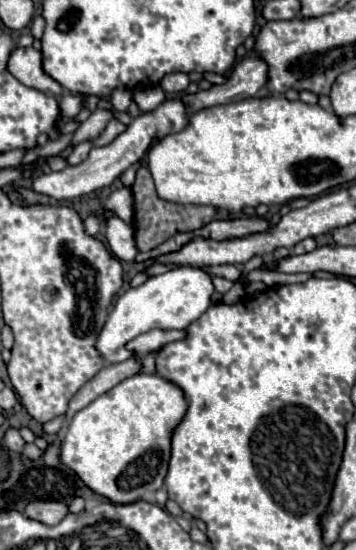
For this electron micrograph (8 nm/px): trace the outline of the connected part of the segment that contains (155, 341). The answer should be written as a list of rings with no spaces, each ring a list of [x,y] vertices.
[[[149,331],[149,333],[143,333],[141,337],[135,337],[133,341],[129,341],[129,349],[135,351],[135,357],[143,357],[145,353],[149,351],[159,351],[163,345],[171,343],[171,341],[177,341],[177,339],[183,339],[185,337],[185,331],[169,331],[169,333],[161,333],[161,331]]]

